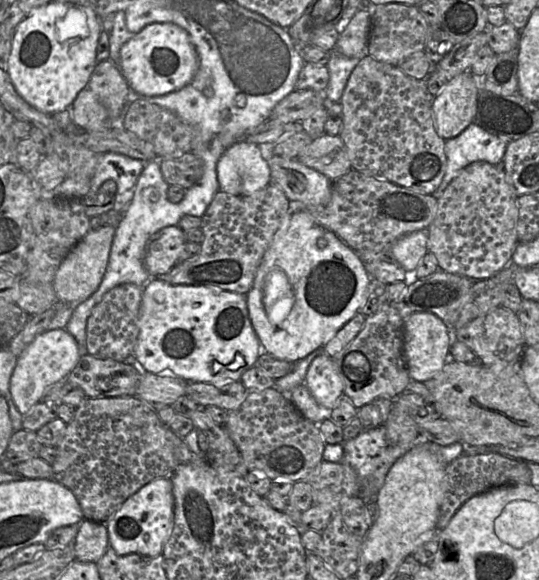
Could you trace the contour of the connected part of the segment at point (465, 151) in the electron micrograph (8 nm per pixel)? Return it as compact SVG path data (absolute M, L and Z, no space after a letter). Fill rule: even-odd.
M474 122L457 137L445 140L446 171L432 196L438 200L450 182L473 162L500 164L508 143Z

